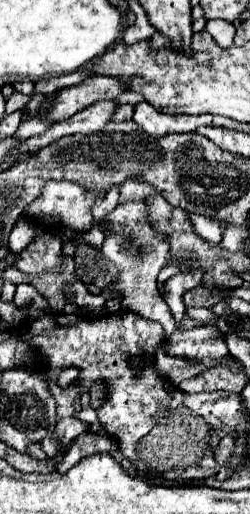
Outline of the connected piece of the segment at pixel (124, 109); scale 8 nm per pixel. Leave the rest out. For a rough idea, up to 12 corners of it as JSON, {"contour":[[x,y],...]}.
{"contour":[[118,104],[112,122],[130,122],[134,104]]}

